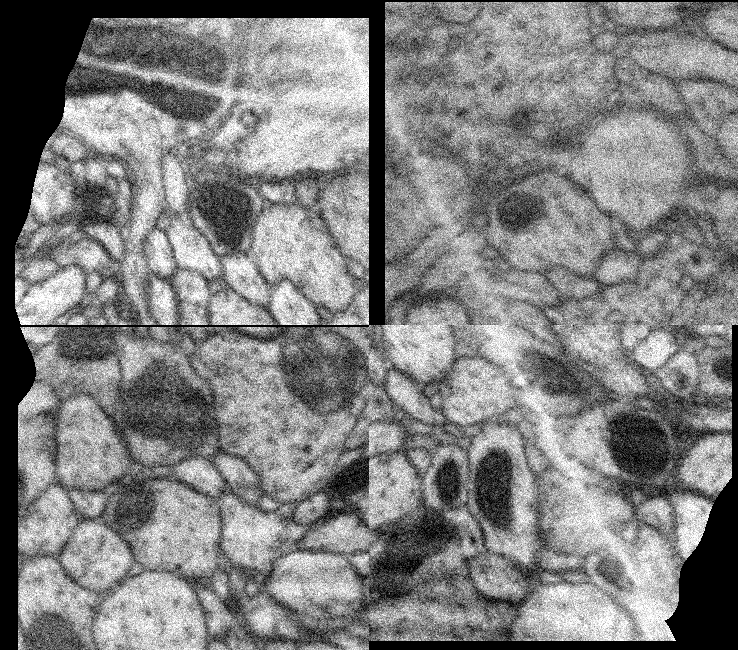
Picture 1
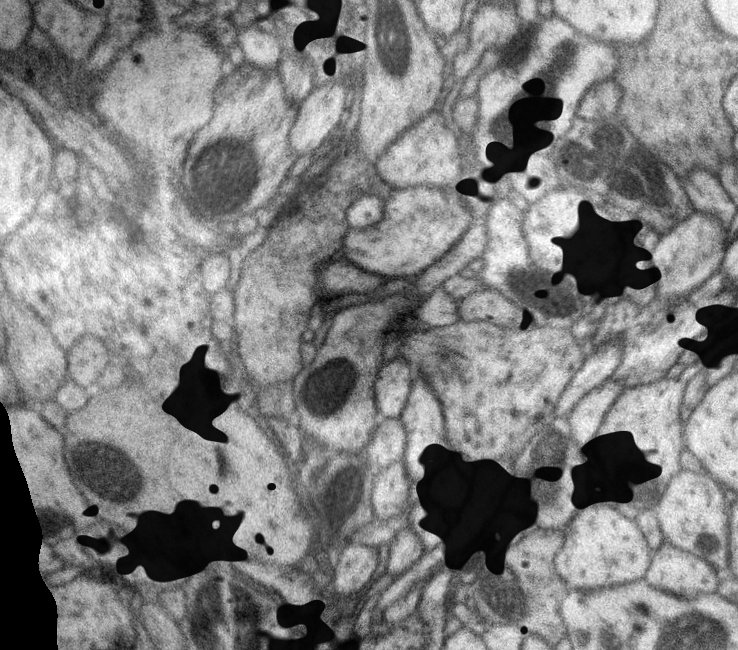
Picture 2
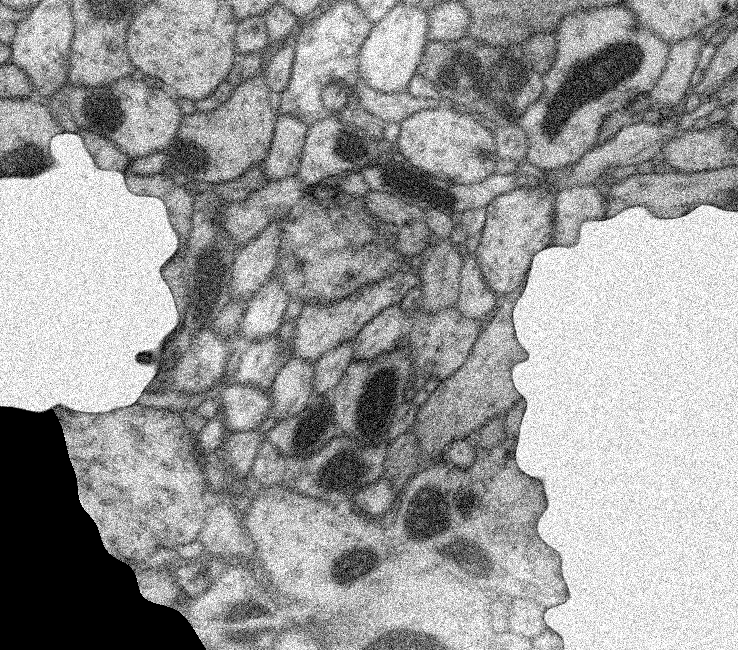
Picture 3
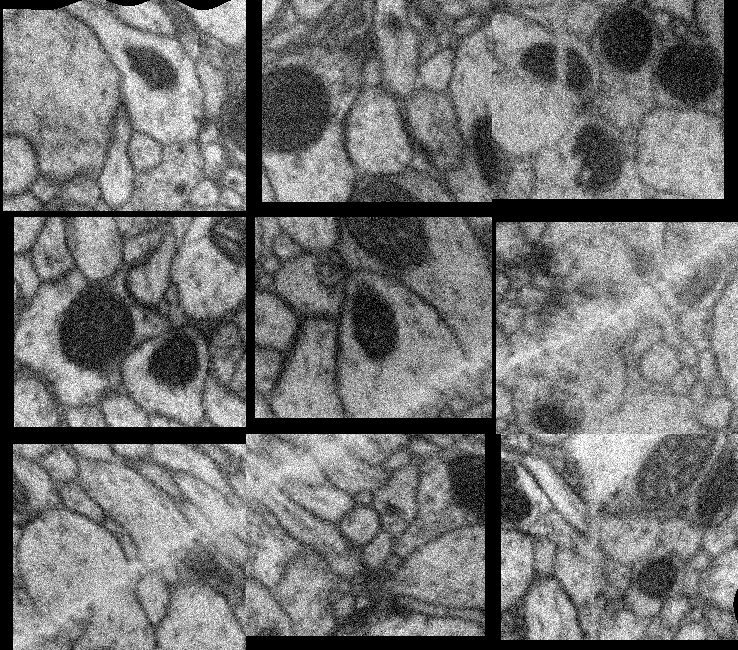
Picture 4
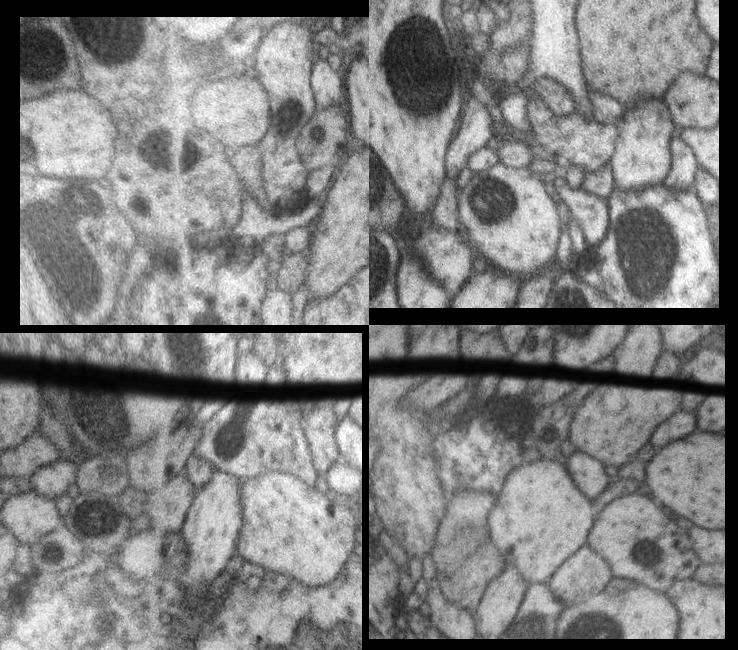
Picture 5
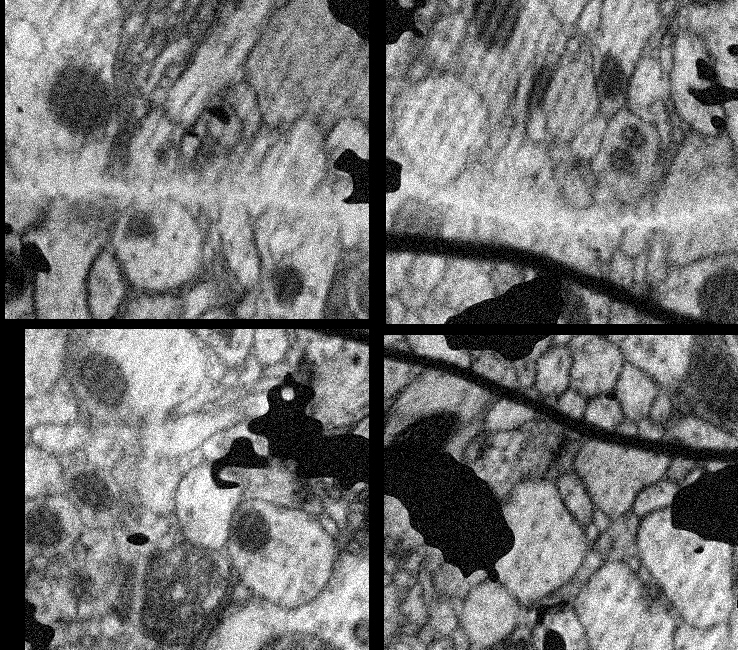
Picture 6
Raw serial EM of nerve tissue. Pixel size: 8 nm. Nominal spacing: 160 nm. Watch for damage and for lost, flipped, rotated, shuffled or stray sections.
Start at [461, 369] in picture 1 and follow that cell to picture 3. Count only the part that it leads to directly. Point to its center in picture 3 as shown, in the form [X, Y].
[578, 214]

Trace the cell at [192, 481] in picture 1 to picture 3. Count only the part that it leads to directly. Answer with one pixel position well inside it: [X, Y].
[289, 131]

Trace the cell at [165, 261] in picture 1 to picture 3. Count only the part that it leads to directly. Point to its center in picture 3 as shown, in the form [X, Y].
[243, 406]

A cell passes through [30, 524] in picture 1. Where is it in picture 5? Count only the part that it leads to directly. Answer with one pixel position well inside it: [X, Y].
[583, 575]

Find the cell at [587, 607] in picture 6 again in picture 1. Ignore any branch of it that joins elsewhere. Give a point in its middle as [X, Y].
[93, 558]

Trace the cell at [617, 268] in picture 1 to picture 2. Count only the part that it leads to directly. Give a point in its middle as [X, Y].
[262, 49]

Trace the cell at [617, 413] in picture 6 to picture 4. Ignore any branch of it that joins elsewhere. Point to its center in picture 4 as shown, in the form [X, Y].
[167, 454]

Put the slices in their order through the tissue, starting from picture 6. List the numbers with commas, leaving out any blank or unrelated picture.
6, 5, 4, 3, 2, 1

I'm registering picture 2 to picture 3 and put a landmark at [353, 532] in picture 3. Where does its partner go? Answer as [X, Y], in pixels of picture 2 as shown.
[261, 456]

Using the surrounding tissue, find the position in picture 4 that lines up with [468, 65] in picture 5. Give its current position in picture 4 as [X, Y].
[215, 115]

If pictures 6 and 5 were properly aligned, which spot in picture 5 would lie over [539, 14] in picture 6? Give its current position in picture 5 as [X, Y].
[184, 27]

